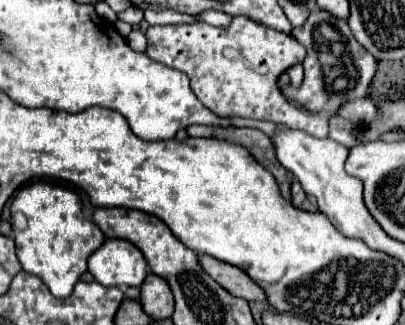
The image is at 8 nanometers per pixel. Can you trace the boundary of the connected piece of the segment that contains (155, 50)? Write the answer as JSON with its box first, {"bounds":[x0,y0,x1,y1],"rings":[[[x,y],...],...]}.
{"bounds":[145,17,329,137],"rings":[[[235,17],[229,27],[193,25],[155,25],[147,29],[145,53],[163,65],[181,69],[191,79],[197,99],[219,117],[249,117],[273,121],[291,129],[301,129],[313,137],[327,137],[329,115],[313,115],[291,105],[279,91],[279,75],[305,57],[305,47],[291,35],[269,29],[247,17]]]}

